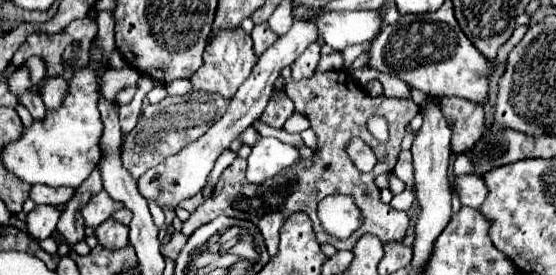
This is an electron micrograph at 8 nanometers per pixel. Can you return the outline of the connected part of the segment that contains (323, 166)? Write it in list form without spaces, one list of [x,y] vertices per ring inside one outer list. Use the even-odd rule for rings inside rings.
[[[344,70],[318,72],[310,80],[290,81],[285,84],[285,93],[294,102],[295,112],[302,110],[302,113],[310,118],[310,124],[312,124],[310,128],[318,136],[318,148],[320,148],[316,152],[318,164],[296,164],[290,170],[286,170],[286,174],[278,174],[278,178],[270,178],[270,182],[264,182],[262,186],[254,186],[246,180],[244,158],[236,158],[222,172],[222,176],[214,188],[214,194],[202,206],[198,206],[198,210],[192,212],[192,216],[184,222],[182,234],[190,236],[196,228],[208,224],[210,220],[214,220],[218,216],[242,218],[242,220],[250,220],[252,224],[256,224],[260,228],[270,256],[276,256],[278,236],[280,236],[282,224],[286,222],[286,218],[290,214],[304,212],[310,216],[310,220],[314,224],[314,234],[316,234],[318,244],[332,244],[336,250],[352,251],[354,244],[366,232],[378,236],[380,242],[384,242],[384,244],[386,242],[400,242],[408,230],[408,216],[406,216],[406,212],[394,210],[390,204],[380,202],[374,178],[378,174],[394,170],[394,164],[396,164],[398,154],[400,154],[400,142],[404,136],[404,128],[412,120],[412,102],[396,100],[396,98],[384,98],[384,96],[372,98]],[[374,114],[380,114],[388,120],[388,126],[390,126],[388,144],[376,142],[372,138],[372,134],[366,130],[366,118],[370,118]],[[352,136],[360,136],[374,150],[374,154],[378,158],[378,164],[366,174],[356,170],[354,164],[344,164],[344,162],[348,162],[344,148]],[[330,194],[350,194],[354,198],[354,202],[360,206],[360,210],[366,214],[366,222],[364,222],[362,230],[356,230],[350,238],[344,241],[336,240],[329,234],[322,234],[322,226],[320,226],[318,216],[316,216],[316,204],[324,196],[330,196]]]

